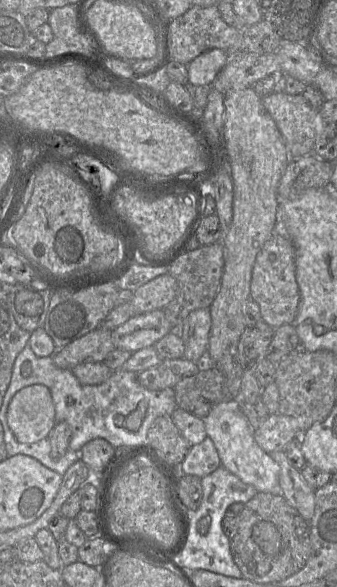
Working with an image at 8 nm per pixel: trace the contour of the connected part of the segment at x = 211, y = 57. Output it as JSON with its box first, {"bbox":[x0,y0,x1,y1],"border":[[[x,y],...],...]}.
{"bbox":[188,48,227,87],"border":[[[219,48],[206,50],[188,63],[188,83],[211,87],[216,76],[226,63],[227,55],[223,50]]]}

